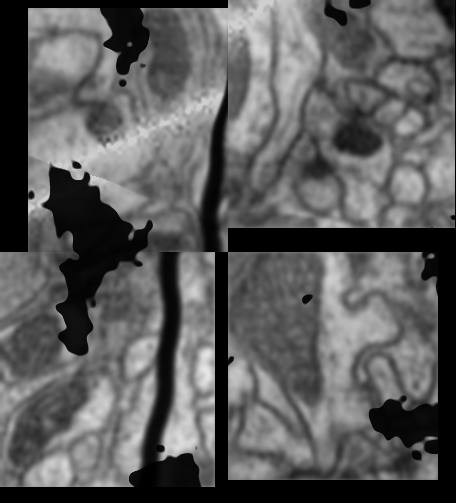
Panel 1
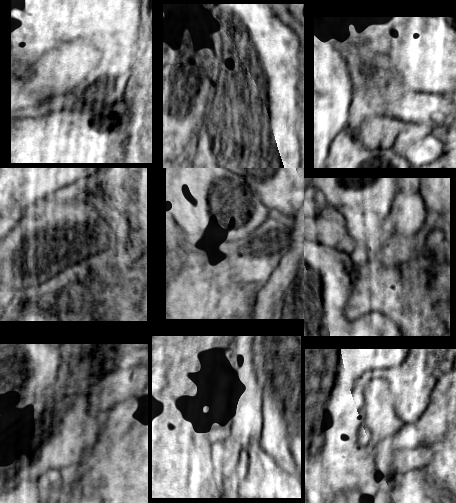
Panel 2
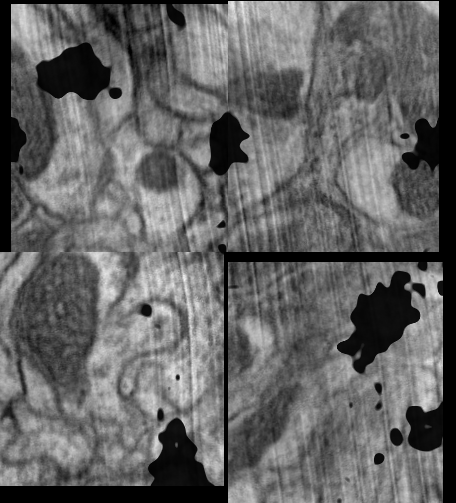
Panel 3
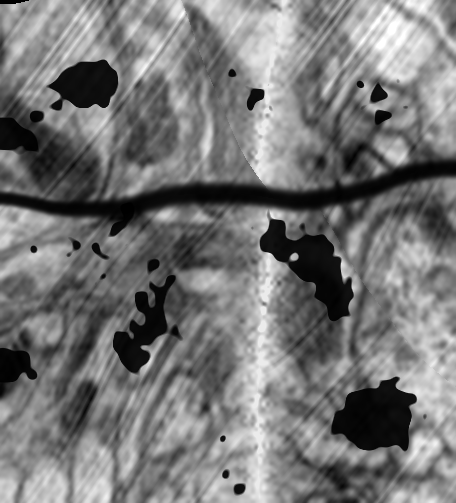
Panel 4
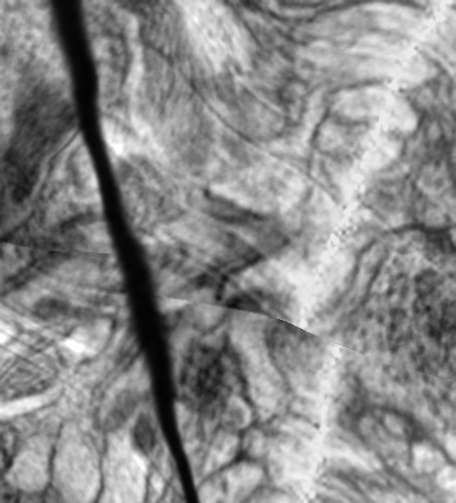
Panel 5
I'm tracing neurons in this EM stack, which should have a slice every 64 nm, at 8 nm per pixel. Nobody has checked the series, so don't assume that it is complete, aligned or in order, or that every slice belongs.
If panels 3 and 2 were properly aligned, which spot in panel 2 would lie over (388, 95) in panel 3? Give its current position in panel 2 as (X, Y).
(197, 120)

